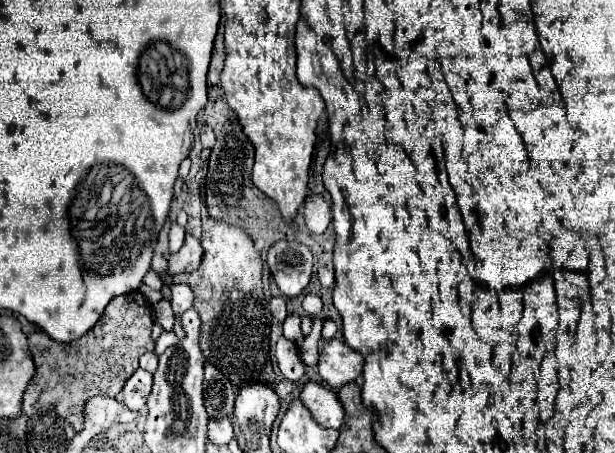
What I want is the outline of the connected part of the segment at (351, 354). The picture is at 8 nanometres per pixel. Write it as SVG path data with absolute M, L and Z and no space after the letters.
M331 339L323 345L317 367L321 379L331 389L339 389L347 383L353 383L361 375L363 357L357 351L349 349L343 341Z

